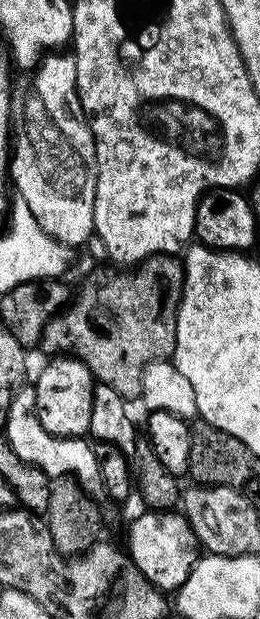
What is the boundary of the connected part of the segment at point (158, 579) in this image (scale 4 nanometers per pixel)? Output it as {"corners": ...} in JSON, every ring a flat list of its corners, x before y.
{"corners":[[142,511,142,514,139,515,138,518,135,519,134,522,130,525,130,553,128,549,128,557,134,560,133,568,137,570,137,572,142,573,145,577,148,578,150,582,154,585,154,588,159,591,167,591,166,589,170,589,170,591,177,591,182,584,189,577,189,573,193,571,194,563,198,560,200,556,200,545,194,536,194,530,190,528,190,522,186,520,185,516,181,512,178,511]]}

